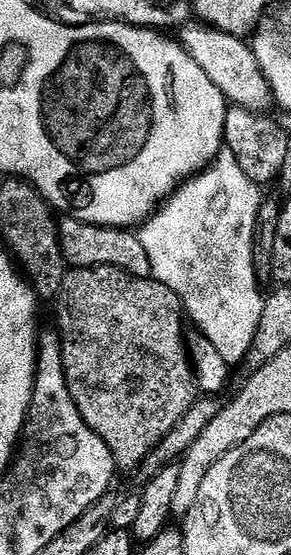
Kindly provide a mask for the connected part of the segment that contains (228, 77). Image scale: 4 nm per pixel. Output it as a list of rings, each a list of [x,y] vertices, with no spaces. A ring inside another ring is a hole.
[[[185,23],[179,29],[179,43],[183,44],[194,60],[206,70],[208,77],[224,91],[225,97],[233,105],[257,110],[267,109],[267,104],[271,105],[274,100],[272,87],[268,84],[251,47],[241,37],[231,36],[229,32],[222,32],[207,23],[204,24]]]

